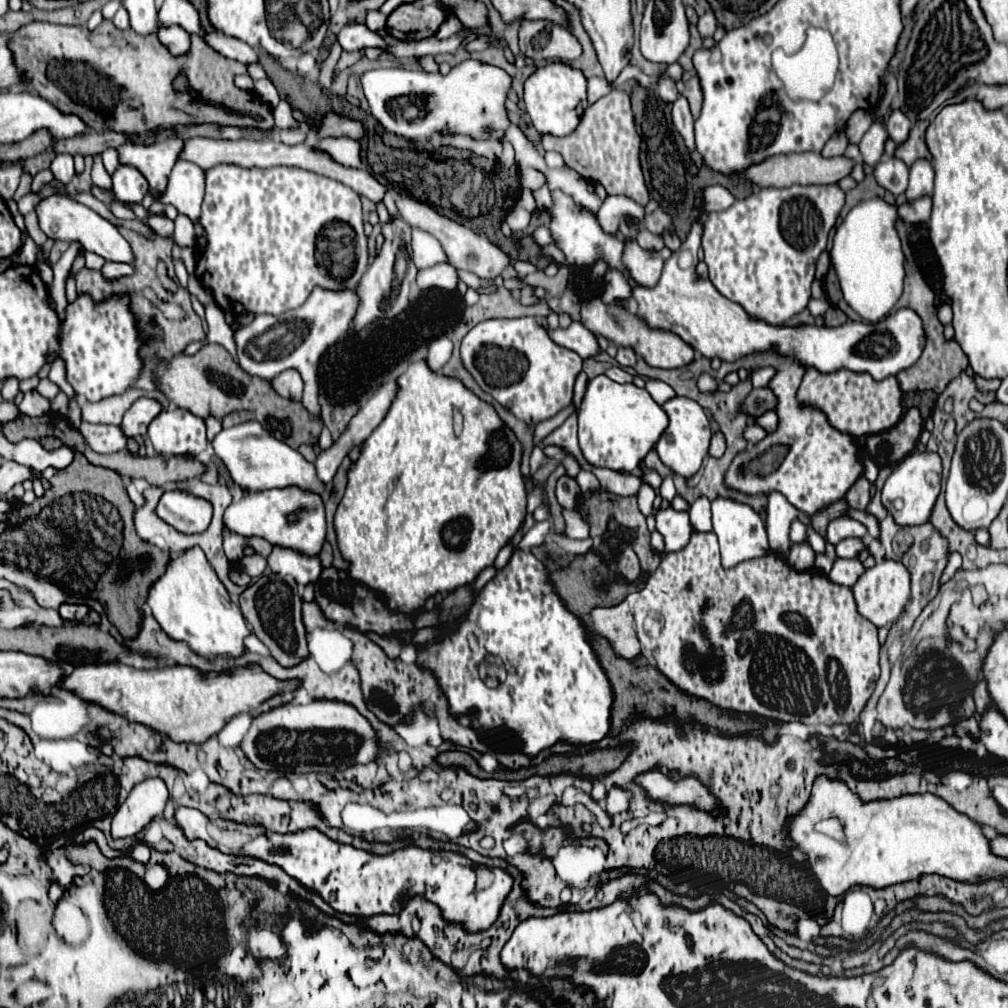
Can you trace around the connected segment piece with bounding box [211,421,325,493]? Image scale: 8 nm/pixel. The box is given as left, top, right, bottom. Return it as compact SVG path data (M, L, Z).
M239 423L229 429L221 429L213 441L211 447L215 455L225 463L225 467L231 473L231 479L239 487L247 487L251 491L263 491L267 487L287 487L287 485L297 485L315 493L323 493L325 487L315 479L315 465L305 461L303 455L283 441L277 441L273 435L267 435L267 431L255 423Z

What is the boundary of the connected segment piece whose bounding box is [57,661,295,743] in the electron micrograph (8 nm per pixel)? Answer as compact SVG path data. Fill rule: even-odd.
M113 661L79 665L71 673L63 675L57 687L81 697L83 701L123 715L129 721L143 723L169 739L203 743L217 735L235 715L259 707L275 695L291 693L295 683L279 683L279 679L271 679L271 675L259 671L259 665L243 667L243 671L235 671L235 675L211 675L211 679L203 679L203 675L191 667L135 669Z

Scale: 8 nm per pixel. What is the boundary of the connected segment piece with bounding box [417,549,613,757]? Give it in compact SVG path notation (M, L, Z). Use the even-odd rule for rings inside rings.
M517 549L507 567L497 571L497 575L479 591L467 617L455 631L417 649L417 665L435 675L439 689L449 701L449 713L453 717L469 715L471 729L495 753L525 753L535 757L557 741L589 745L601 741L609 733L613 689L607 673L599 663L583 621L565 607L551 583L551 571L533 553ZM483 655L499 655L503 659L507 669L507 681L503 685L489 689L479 679L477 665L483 661Z

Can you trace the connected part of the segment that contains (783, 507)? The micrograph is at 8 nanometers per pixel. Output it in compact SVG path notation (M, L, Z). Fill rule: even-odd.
M771 493L765 523L767 523L769 545L771 545L773 553L783 555L789 551L789 529L795 519L799 519L805 525L811 523L811 517L805 515L803 511L799 511L797 507L793 507L783 495Z

